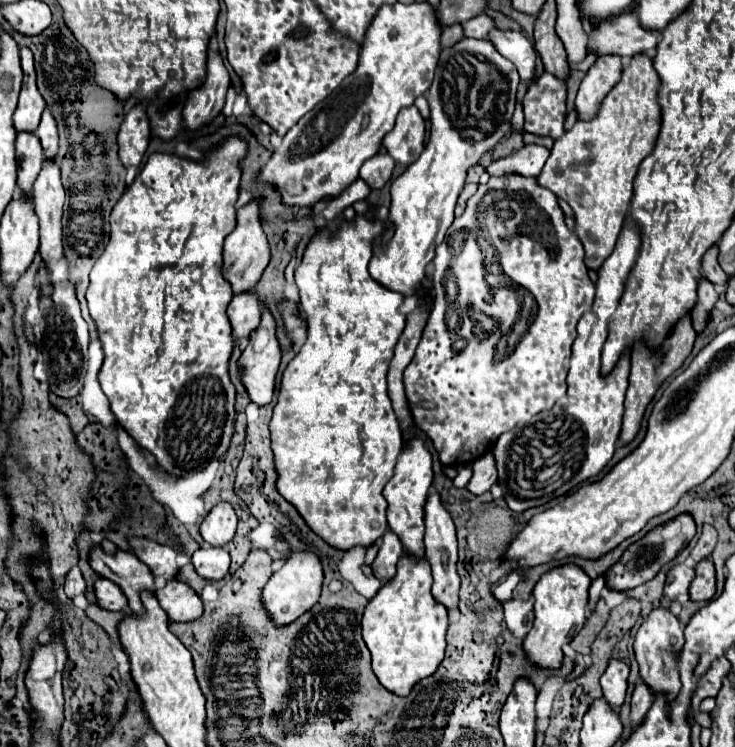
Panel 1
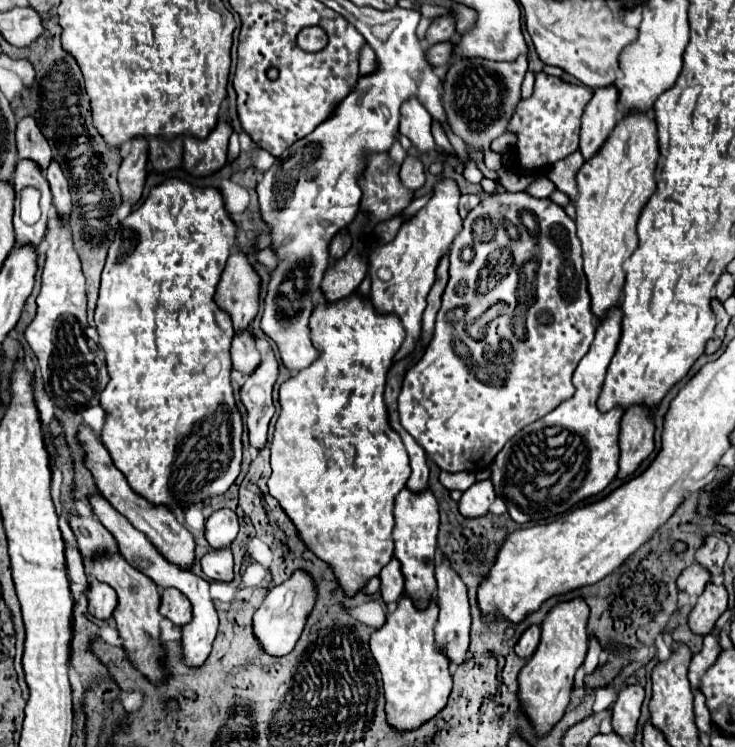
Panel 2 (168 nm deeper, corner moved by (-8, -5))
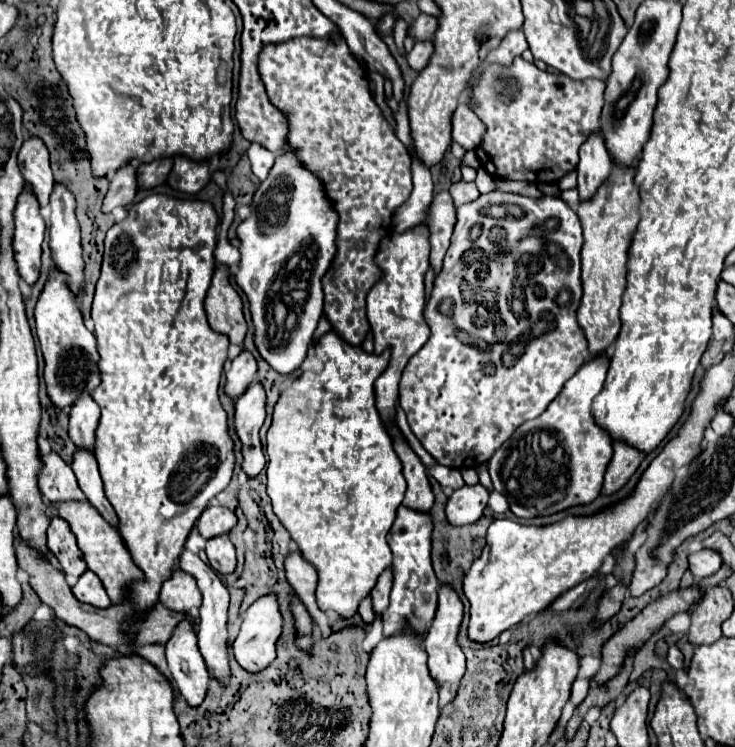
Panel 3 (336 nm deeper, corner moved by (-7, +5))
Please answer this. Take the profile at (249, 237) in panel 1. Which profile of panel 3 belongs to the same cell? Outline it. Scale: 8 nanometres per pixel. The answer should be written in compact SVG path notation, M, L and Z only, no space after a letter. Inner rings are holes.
M217 265L211 287L205 299L205 311L211 329L225 333L231 343L241 345L247 333L247 321L243 315L243 299L229 281L229 267Z

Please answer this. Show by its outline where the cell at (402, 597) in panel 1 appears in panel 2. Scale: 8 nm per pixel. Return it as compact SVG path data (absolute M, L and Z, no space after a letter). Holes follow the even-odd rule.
M402 597L396 609L386 617L384 627L370 637L370 653L380 669L384 685L386 719L396 731L416 731L426 721L434 719L440 707L446 707L452 677L448 673L448 659L434 649L436 619L438 609L434 603L420 611L412 599Z

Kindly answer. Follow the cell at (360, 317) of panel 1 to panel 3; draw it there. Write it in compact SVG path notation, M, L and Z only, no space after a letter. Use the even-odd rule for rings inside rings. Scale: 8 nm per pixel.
M327 331L319 337L313 351L315 359L323 363L323 371L301 373L279 395L273 409L273 423L267 431L267 495L301 555L317 567L319 583L315 595L319 609L335 609L341 617L351 617L359 601L375 587L379 573L393 561L385 537L405 493L403 467L377 411L373 389L375 377L387 367L391 349L385 349L381 355L367 353L363 347L345 343L335 331Z

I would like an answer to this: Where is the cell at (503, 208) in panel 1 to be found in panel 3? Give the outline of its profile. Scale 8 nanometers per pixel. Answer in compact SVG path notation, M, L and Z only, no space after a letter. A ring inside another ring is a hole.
M491 191L491 193L479 195L479 199L475 199L473 203L467 203L457 209L457 223L455 223L455 231L451 237L451 247L445 255L441 273L435 277L433 293L425 307L425 321L431 329L431 335L429 335L427 343L409 359L407 367L403 369L401 383L399 383L401 407L407 415L407 423L413 431L413 435L421 441L421 445L427 449L427 453L431 453L437 459L439 465L453 467L453 469L469 469L469 467L477 469L479 465L489 461L489 457L499 449L499 445L503 445L503 441L507 441L521 423L539 417L547 409L547 405L563 389L565 381L577 373L579 365L583 365L585 359L589 359L587 339L583 335L581 325L577 323L577 309L579 309L579 301L583 295L581 257L579 257L581 243L583 243L583 237L581 237L579 217L559 197L545 195L539 199L531 199L531 197L523 197L523 195L515 195L515 193Z

